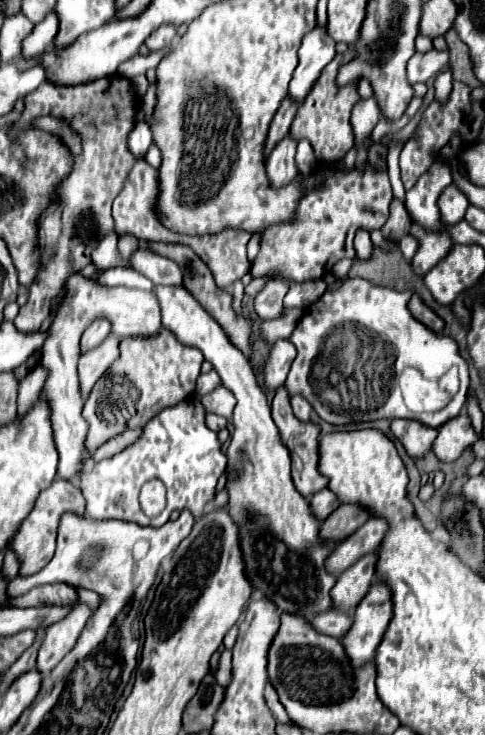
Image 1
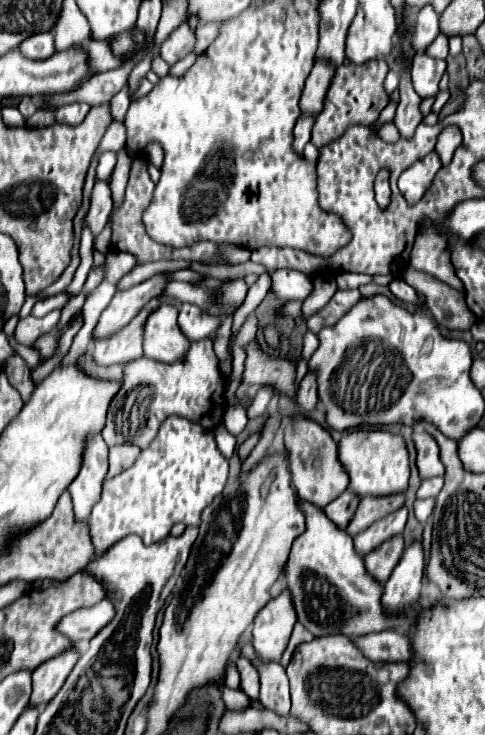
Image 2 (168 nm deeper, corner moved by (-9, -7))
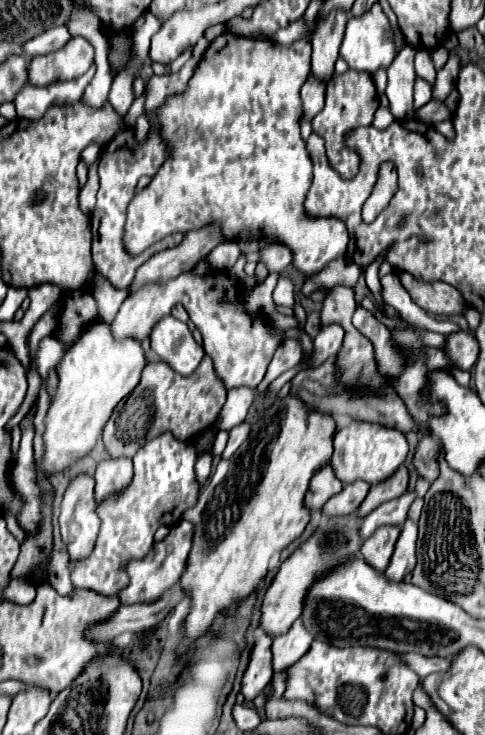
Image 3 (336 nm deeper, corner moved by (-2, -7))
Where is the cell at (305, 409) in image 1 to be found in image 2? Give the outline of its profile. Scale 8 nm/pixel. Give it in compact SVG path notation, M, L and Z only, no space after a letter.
M309 372L301 384L299 384L299 392L297 392L297 404L305 410L305 412L313 412L317 408L317 382L315 382L315 374Z

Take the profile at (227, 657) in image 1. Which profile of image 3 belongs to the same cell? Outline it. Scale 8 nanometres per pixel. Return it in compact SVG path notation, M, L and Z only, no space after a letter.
M262 632L258 636L256 646L252 648L250 664L242 680L242 694L246 700L254 700L262 692L262 688L270 684L272 680L272 674L274 674L272 672L272 652L270 652L272 640L274 640L272 636Z

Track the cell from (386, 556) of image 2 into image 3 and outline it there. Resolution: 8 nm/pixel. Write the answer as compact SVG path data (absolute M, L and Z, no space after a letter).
M384 526L384 528L378 528L364 544L362 544L362 558L374 566L376 570L384 572L388 562L390 562L390 556L394 552L394 544L398 540L398 534L400 534L400 528L398 526Z

